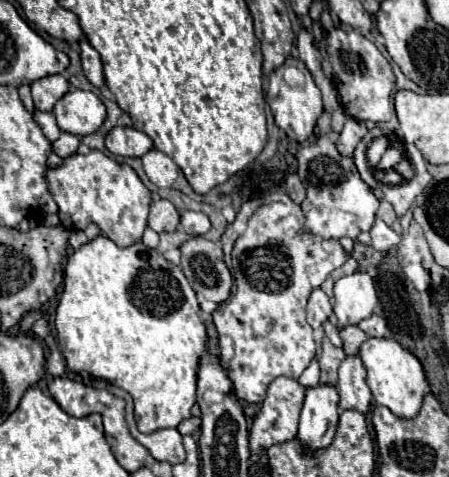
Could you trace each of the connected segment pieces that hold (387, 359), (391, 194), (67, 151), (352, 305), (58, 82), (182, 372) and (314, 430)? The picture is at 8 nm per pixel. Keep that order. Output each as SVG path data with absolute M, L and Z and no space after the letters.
M367 339L361 345L361 361L367 371L367 385L373 393L373 399L377 405L387 407L393 411L399 419L413 419L417 417L425 391L427 391L427 379L425 371L419 363L419 359L403 349L395 339Z
M365 141L357 145L353 157L355 157L355 165L357 165L359 173L361 173L361 179L371 187L371 191L373 191L377 197L381 197L381 199L385 199L385 201L389 201L389 203L393 205L397 217L401 217L401 215L411 207L411 203L415 201L415 197L421 195L421 191L427 187L427 183L429 183L429 179L431 179L423 155L421 155L419 149L413 147L413 145L411 145L411 149L407 149L407 153L405 153L405 163L409 163L409 165L405 165L405 167L397 165L397 167L391 167L389 171L377 171L377 169L369 167L369 163L367 163L367 143L365 143Z
M61 133L61 137L53 143L53 151L59 155L59 157L69 157L73 153L77 153L77 147L79 147L79 137L73 135L73 133Z
M357 271L355 275L341 277L335 283L335 317L337 329L357 325L361 319L373 315L377 307L375 283L369 275Z
M49 75L31 83L35 107L39 111L53 111L55 103L69 91L69 81L63 75Z
M99 235L97 239L89 241L87 245L79 247L67 261L65 265L65 289L63 295L59 299L57 305L57 315L55 315L55 329L57 329L58 347L67 361L67 367L73 373L79 373L85 377L85 373L93 379L105 379L121 389L125 389L135 403L135 421L137 421L137 429L141 433L153 433L157 429L165 429L165 427L177 427L183 419L191 417L191 407L195 403L195 389L197 389L197 363L199 357L205 353L207 349L207 331L203 321L199 319L199 303L195 299L195 291L191 289L191 283L185 279L181 267L169 263L159 251L149 249L143 245L143 241L133 243L129 247L117 247L109 237Z
M323 383L313 389L307 389L297 433L301 447L309 451L327 449L335 437L337 423L339 423L337 389Z

